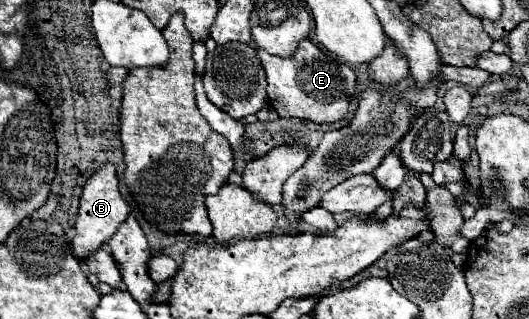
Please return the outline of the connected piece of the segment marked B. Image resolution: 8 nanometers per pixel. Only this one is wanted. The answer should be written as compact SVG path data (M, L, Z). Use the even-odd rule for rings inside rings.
M102 165L84 185L84 193L80 197L80 209L76 217L76 237L72 239L72 251L78 257L78 261L86 261L90 253L96 253L102 245L106 245L120 223L128 217L128 205L122 199L118 191L118 177L114 165Z

